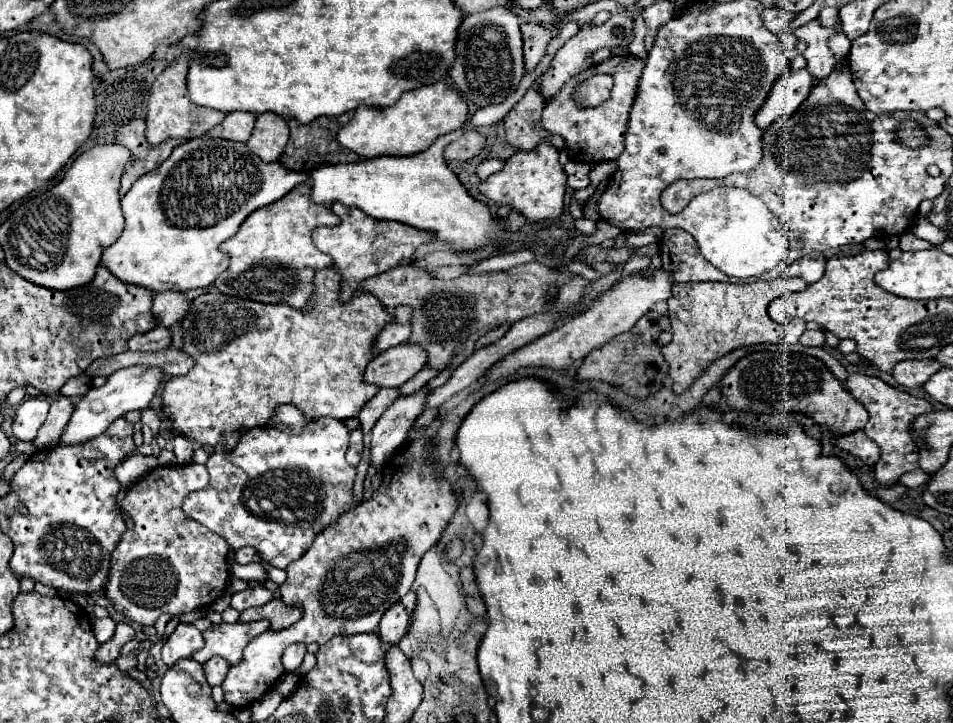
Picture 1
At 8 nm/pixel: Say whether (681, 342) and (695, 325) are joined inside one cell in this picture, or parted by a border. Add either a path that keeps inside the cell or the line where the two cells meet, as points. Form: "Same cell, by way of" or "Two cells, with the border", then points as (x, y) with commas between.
Same cell, by way of (693, 338)

